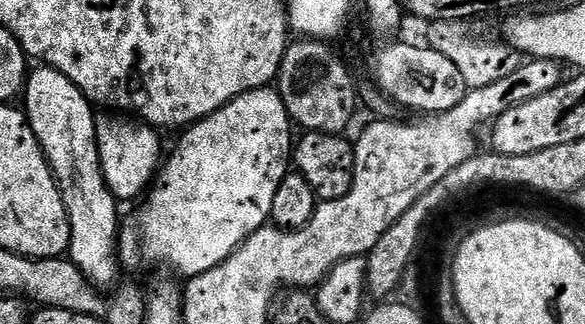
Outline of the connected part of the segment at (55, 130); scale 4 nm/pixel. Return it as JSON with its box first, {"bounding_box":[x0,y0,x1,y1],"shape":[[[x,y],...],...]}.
{"bounding_box":[23,65,119,283],"shape":[[[37,65],[28,72],[23,92],[23,110],[29,128],[35,133],[41,151],[53,171],[53,179],[61,190],[61,200],[69,218],[68,258],[89,282],[109,283],[119,272],[116,255],[119,218],[118,200],[114,199],[101,172],[97,152],[95,108],[85,94],[63,73],[53,67]]]}

